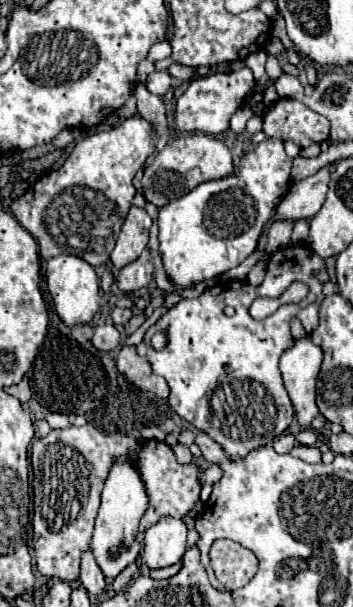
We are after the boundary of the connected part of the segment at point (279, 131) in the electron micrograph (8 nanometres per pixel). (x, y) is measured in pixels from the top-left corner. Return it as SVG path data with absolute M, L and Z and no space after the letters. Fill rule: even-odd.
M289 98L275 102L265 114L263 122L263 132L267 136L291 140L299 148L307 148L315 142L323 142L329 138L327 118L313 112L303 102Z

